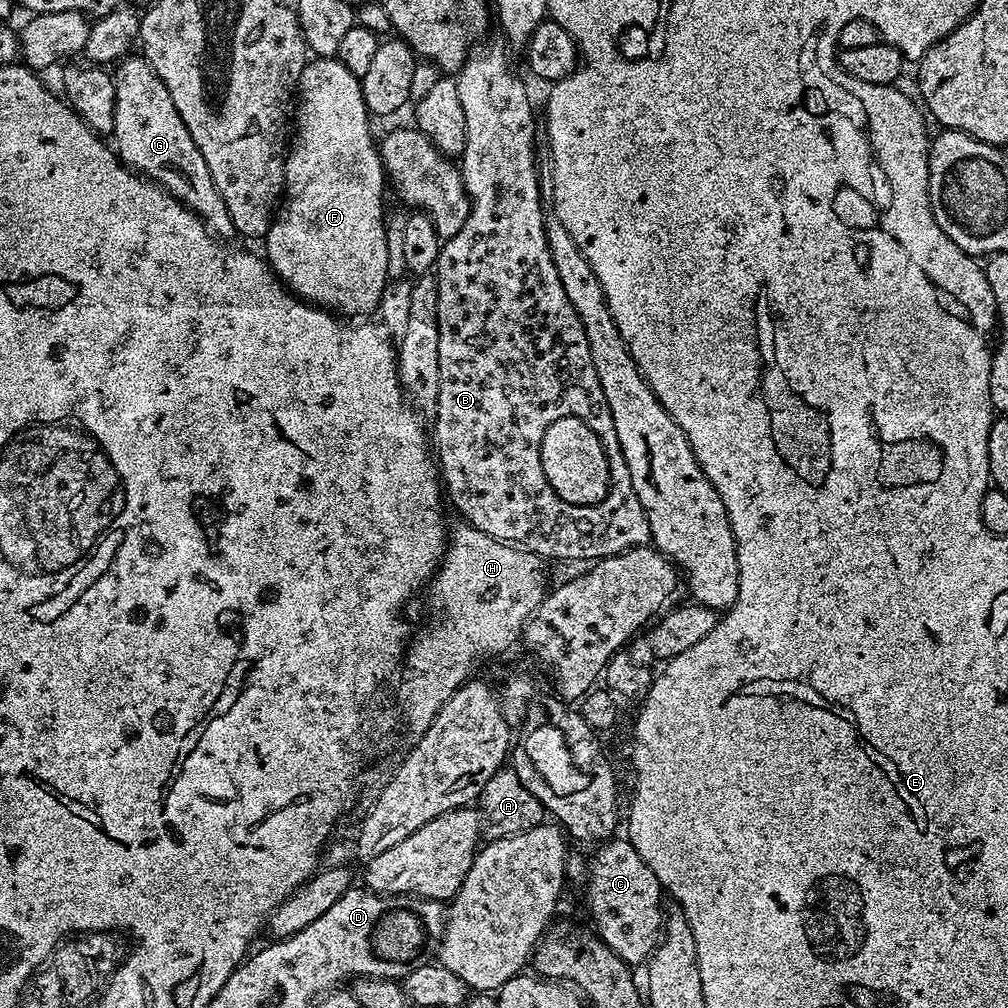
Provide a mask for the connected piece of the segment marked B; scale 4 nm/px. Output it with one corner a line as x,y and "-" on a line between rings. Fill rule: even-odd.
481,42
469,51
464,65
455,77
458,99
462,101
462,110
466,113
466,146
463,156
459,157
458,167
472,208
468,211
466,222
458,230
458,234
454,234
452,238
441,243
434,269
438,286
438,374
440,375
440,389
434,413
434,419
436,419
434,459
438,465
438,475
442,481
443,491
447,499
449,496
453,506
460,511
459,519
463,523
474,525
478,530
482,530
482,534
490,534
490,538
501,540
503,544
514,544
517,548
525,548
527,552
532,552
548,562
551,560
595,562
603,560
605,556
625,552
627,548
647,545
650,540
648,513
642,510
634,494
634,486
630,482
630,470
626,466
618,442
618,434
614,430
614,418
610,414
606,394
598,382
594,362
590,358
590,346
586,342
584,327
582,322
578,322
578,314
574,314
574,306
570,306
566,298
566,290
562,290
558,270
554,270
554,258
550,258
550,246
546,242
546,230
544,229
546,204
545,201
544,204
540,201
542,176
536,173
536,116
532,113
528,92
524,89
523,82
512,73
512,68
508,65
507,54
509,53
505,45
488,43
-
558,418
581,419
598,436
599,445
605,451
606,465
609,467
608,492
596,505
572,505
560,498
547,481
546,473
542,468
542,442
545,441
547,427
553,425

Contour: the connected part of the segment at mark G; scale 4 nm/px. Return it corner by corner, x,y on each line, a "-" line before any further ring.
124,58
119,61
115,69
114,79
116,82
116,105
114,106
114,126
112,127
111,139
116,139
114,151
120,157
123,164
131,166
142,176
147,176
155,184
168,191
176,200
183,202
190,211
196,213
208,231
217,238
232,236
234,229
228,216
226,203
222,200
222,194
214,186
214,178
210,178
210,166
206,166
206,158
202,158
202,150
190,138
190,130
186,130
186,122
182,122
182,114
178,114
178,106
174,106
174,98
170,98
170,90
158,78
158,74
149,66
143,58

